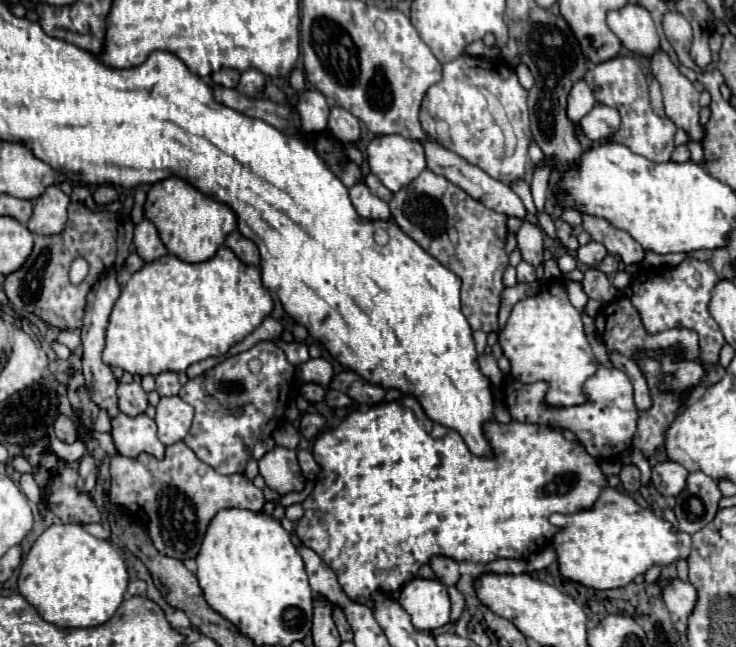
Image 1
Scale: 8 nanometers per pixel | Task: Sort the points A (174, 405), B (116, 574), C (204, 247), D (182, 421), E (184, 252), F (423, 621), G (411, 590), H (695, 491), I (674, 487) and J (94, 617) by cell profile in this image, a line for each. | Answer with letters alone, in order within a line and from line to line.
A D
B J
C E
F G
H
I

